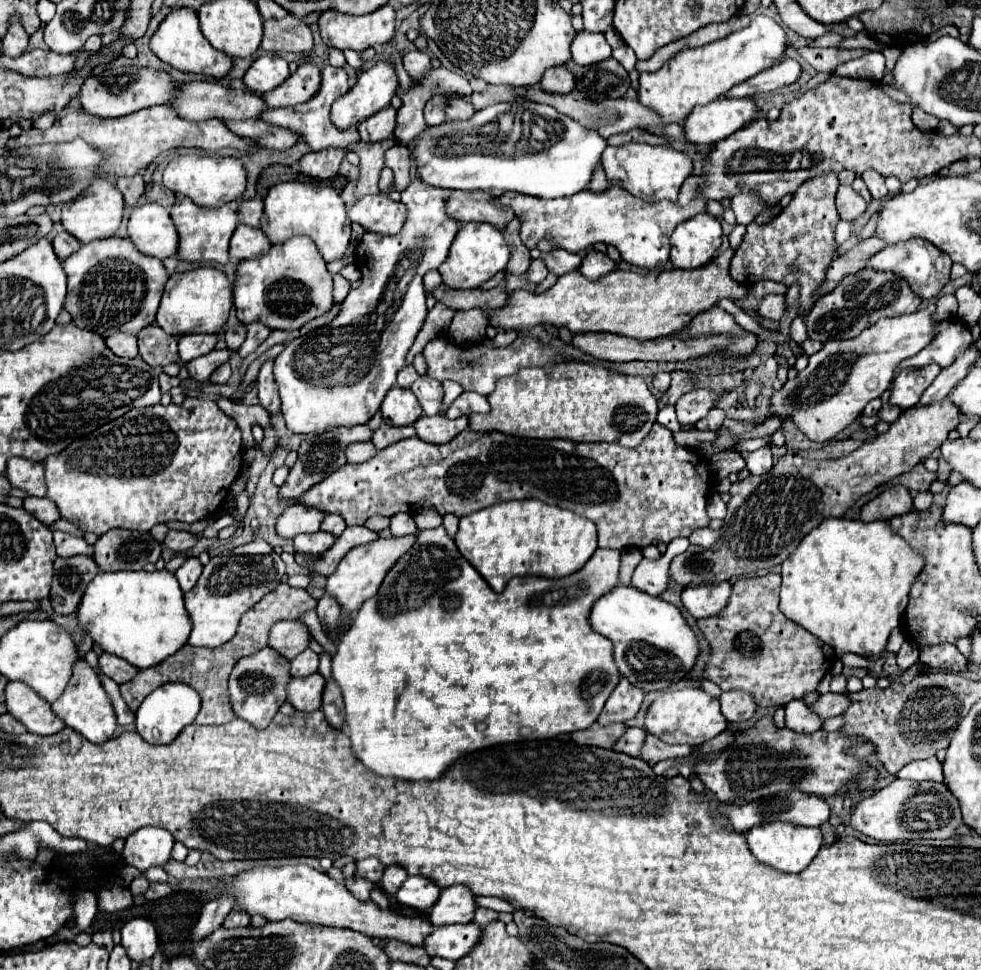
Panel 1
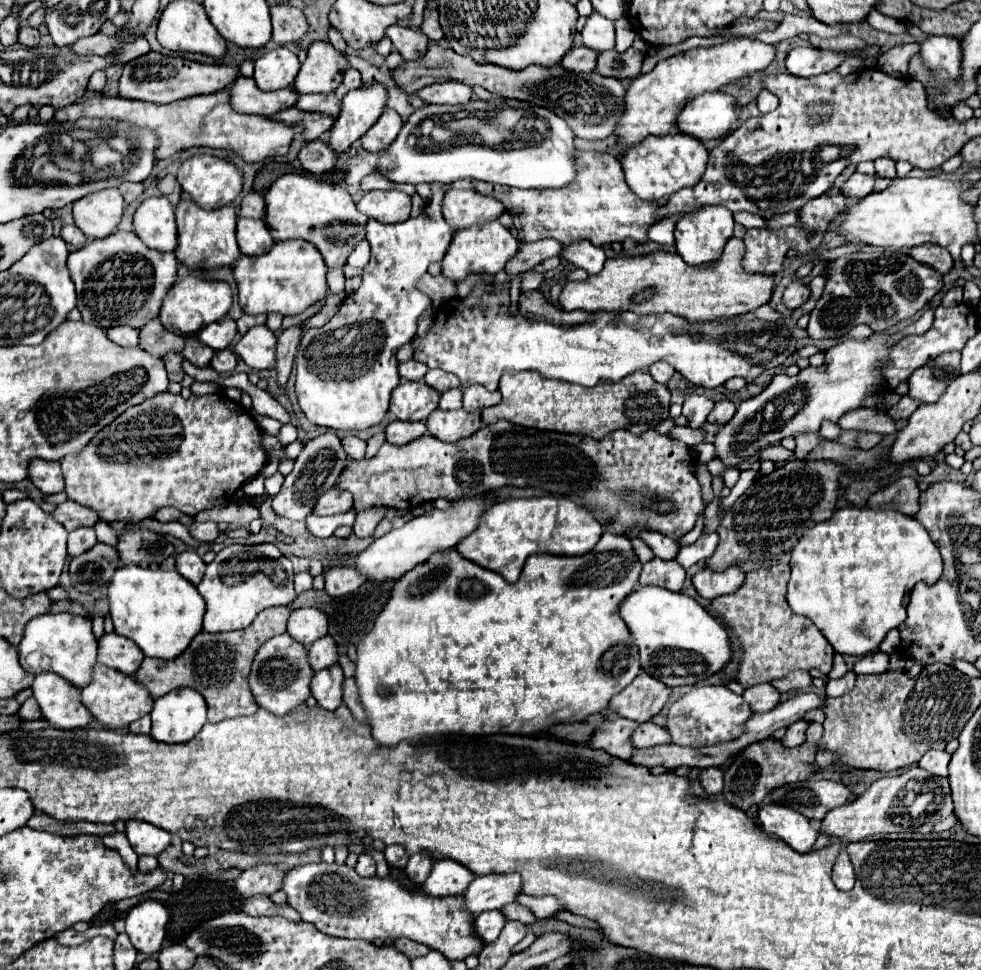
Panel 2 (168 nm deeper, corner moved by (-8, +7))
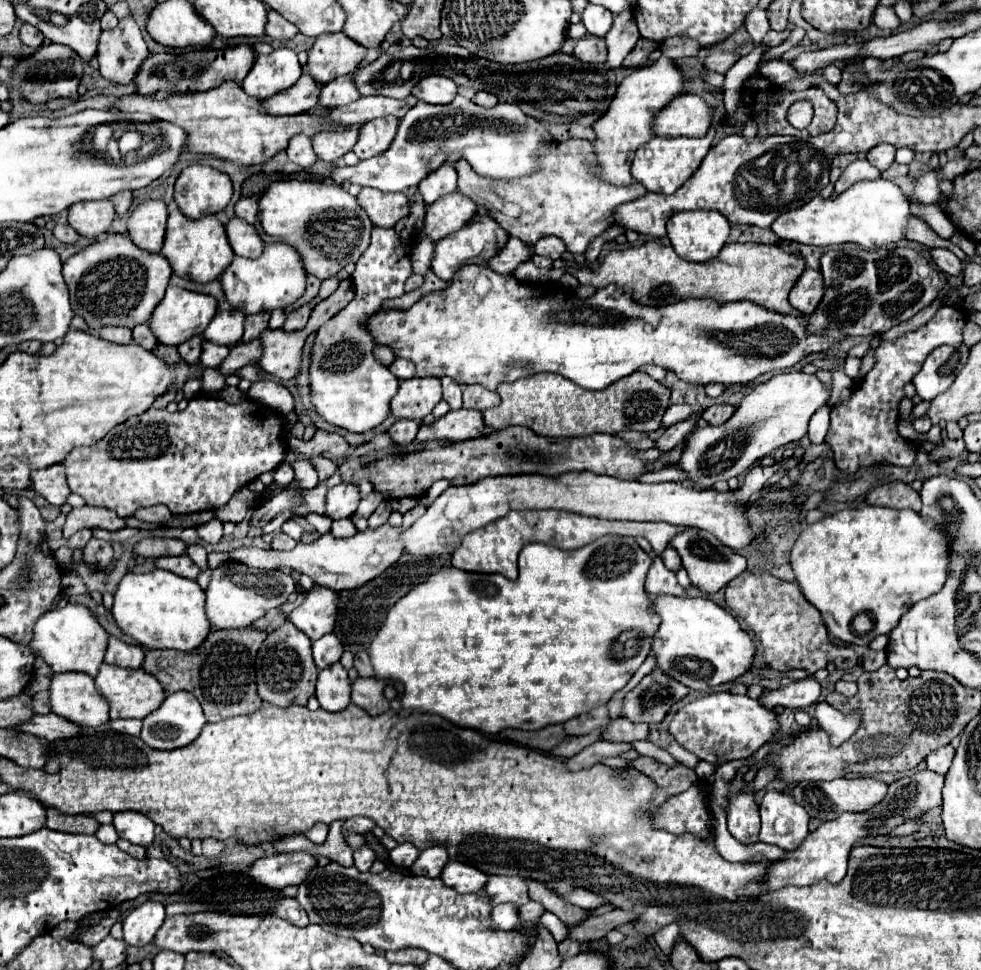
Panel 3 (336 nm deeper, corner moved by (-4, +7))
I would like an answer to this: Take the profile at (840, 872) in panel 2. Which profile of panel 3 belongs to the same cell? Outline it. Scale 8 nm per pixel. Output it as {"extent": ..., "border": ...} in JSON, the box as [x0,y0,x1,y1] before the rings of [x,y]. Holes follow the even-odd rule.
{"extent":[739,770,943,896],"border":[[[931,770],[917,772],[913,776],[905,776],[893,784],[889,784],[889,794],[883,802],[879,802],[875,808],[855,814],[845,812],[837,820],[823,822],[815,832],[811,832],[795,850],[789,850],[785,858],[771,862],[771,866],[765,870],[763,878],[757,882],[747,884],[739,890],[739,896],[759,896],[763,892],[773,892],[783,886],[809,886],[821,880],[839,882],[845,876],[849,852],[855,842],[859,842],[865,836],[879,836],[891,832],[895,826],[903,824],[905,820],[915,820],[929,808],[935,808],[941,804],[941,790],[943,790],[943,776],[935,774]]]}

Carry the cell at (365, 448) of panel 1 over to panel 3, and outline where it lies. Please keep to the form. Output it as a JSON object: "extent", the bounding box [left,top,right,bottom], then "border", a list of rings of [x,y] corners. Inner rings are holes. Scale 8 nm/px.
{"extent":[287,430,351,458],"border":[[[317,430],[311,440],[297,440],[289,436],[287,446],[289,450],[297,450],[299,454],[305,454],[305,456],[321,456],[329,452],[333,458],[343,458],[351,448],[343,436],[335,432],[325,432],[325,430]]]}

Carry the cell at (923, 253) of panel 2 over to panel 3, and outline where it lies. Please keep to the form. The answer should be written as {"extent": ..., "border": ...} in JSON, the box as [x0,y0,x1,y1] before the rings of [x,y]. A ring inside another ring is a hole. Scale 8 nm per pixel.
{"extent":[931,248,963,276],"border":[[[933,248],[933,250],[931,250],[931,258],[933,258],[935,264],[939,266],[939,270],[945,272],[945,274],[953,274],[953,276],[957,276],[957,274],[963,272],[963,264],[961,264],[961,260],[959,260],[953,252],[949,252],[949,250]]]}

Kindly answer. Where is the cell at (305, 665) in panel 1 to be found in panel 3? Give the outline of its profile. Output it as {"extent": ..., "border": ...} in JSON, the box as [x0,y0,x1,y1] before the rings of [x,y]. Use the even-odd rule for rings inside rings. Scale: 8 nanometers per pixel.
{"extent":[313,634,343,670],"border":[[[325,634],[323,638],[313,642],[313,658],[319,670],[339,662],[341,654],[343,654],[343,644],[335,634]]]}

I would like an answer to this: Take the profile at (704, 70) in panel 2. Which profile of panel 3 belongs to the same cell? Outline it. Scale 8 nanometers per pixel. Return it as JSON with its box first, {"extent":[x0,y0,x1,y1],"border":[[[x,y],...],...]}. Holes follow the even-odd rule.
{"extent":[593,56,683,186],"border":[[[661,56],[653,64],[645,64],[641,68],[631,70],[623,78],[607,112],[593,126],[597,136],[593,142],[593,150],[595,150],[593,154],[595,154],[595,162],[599,164],[599,178],[603,182],[615,186],[633,184],[633,176],[631,176],[633,154],[639,146],[647,144],[653,138],[653,130],[651,130],[653,116],[675,96],[679,96],[681,88],[683,88],[681,70],[665,56]]]}

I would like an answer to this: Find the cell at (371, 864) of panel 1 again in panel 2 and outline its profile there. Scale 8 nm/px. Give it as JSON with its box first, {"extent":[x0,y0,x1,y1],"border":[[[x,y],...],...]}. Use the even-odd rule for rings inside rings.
{"extent":[383,846,409,868],"border":[[[387,846],[383,854],[385,854],[387,864],[393,866],[393,868],[405,868],[405,864],[409,860],[409,856],[403,852],[401,846]]]}

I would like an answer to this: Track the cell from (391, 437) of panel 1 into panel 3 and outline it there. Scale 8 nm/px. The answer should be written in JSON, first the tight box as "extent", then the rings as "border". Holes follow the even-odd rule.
{"extent":[389,420,419,444],"border":[[[397,420],[391,428],[389,434],[397,444],[409,444],[415,440],[415,434],[419,430],[419,422],[417,420]]]}

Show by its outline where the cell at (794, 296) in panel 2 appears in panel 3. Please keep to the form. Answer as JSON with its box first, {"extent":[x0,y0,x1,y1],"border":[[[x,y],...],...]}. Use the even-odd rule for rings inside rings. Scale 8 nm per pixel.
{"extent":[789,268,823,314],"border":[[[807,268],[803,276],[799,278],[797,286],[791,290],[789,302],[793,308],[797,308],[801,314],[811,314],[819,306],[823,298],[823,274],[819,270]]]}

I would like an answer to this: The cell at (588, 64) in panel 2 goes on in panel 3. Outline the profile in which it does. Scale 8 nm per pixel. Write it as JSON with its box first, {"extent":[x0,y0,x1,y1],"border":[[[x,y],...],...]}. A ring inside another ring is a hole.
{"extent":[573,36,607,62],"border":[[[585,36],[585,38],[577,40],[573,56],[579,58],[579,60],[585,60],[585,62],[605,62],[607,60],[605,38]]]}

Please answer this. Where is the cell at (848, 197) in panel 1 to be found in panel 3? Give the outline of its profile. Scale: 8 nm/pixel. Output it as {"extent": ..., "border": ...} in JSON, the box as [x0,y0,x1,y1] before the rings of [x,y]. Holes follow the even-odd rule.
{"extent":[835,160,881,194],"border":[[[855,160],[855,162],[851,162],[845,170],[843,170],[843,174],[841,174],[841,178],[835,182],[835,192],[837,194],[841,194],[841,192],[845,192],[851,184],[855,184],[855,182],[859,182],[859,180],[875,180],[875,178],[881,178],[881,172],[875,168],[875,166],[871,166],[867,160]]]}

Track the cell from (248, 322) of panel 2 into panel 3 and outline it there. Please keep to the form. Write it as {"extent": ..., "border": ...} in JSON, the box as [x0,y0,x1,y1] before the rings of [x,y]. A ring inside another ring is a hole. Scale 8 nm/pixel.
{"extent":[243,312,269,342],"border":[[[259,312],[259,314],[253,314],[253,316],[247,316],[245,320],[245,334],[243,334],[243,342],[251,342],[255,338],[261,336],[263,330],[267,330],[267,324],[269,324],[269,312]]]}

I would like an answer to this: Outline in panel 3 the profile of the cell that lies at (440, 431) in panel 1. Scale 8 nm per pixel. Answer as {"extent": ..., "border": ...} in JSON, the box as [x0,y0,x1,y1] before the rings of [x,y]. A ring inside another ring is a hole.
{"extent":[405,410,483,452],"border":[[[451,410],[443,418],[437,418],[433,426],[421,426],[417,432],[417,438],[411,446],[405,446],[405,452],[413,452],[419,444],[427,440],[471,440],[483,436],[483,414],[479,410]]]}

